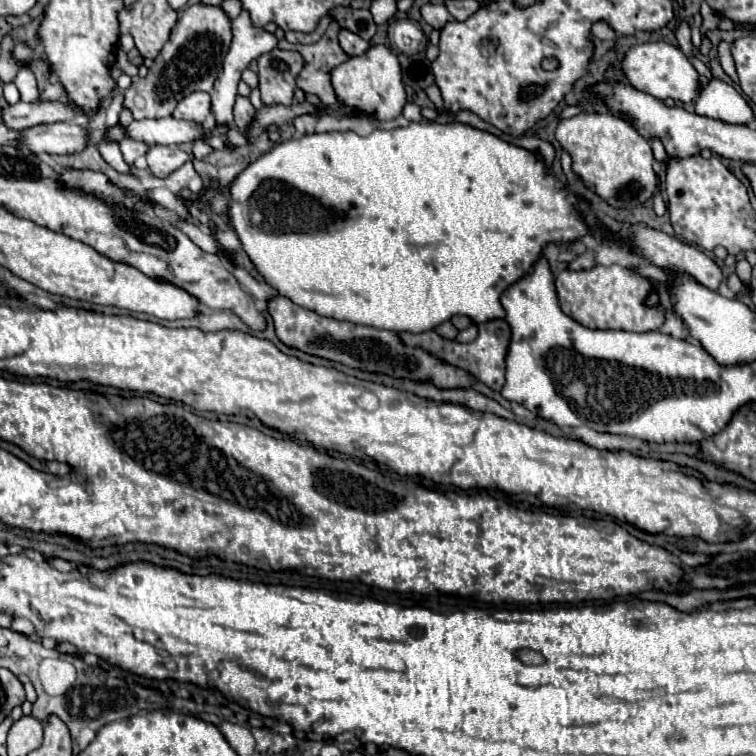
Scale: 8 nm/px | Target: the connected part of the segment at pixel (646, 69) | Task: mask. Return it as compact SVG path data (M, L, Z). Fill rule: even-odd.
M663 41L633 47L627 53L627 57L623 59L623 67L625 67L625 75L627 75L629 83L635 89L649 93L649 95L655 95L661 101L673 99L673 101L681 101L681 103L691 103L701 87L699 73L693 67L693 63L687 59L687 55L679 47L673 47Z

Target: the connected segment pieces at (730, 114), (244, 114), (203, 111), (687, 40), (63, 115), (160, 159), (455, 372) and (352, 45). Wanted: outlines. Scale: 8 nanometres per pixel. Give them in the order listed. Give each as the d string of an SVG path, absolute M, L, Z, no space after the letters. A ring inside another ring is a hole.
M713 81L713 85L703 87L699 99L695 101L695 111L697 115L733 125L749 125L755 121L753 109L745 101L745 97L725 81Z
M237 97L233 115L235 115L237 129L243 133L243 127L247 127L247 123L251 123L251 119L255 119L255 107L251 105L251 101L247 97Z
M199 91L199 93L191 93L191 95L187 95L187 97L183 97L179 101L179 105L173 111L173 117L203 125L203 121L207 119L209 113L211 113L209 93L201 93Z
M685 21L679 23L675 29L675 37L679 41L679 47L689 55L689 51L691 51L691 27L689 27L689 23L685 23Z
M63 101L53 103L13 103L3 107L3 125L9 129L27 129L41 123L55 123L65 121L73 115L81 113L77 107L67 105Z
M153 145L147 151L147 169L159 177L165 179L167 175L171 175L175 169L179 169L189 157L185 151L181 151L177 145L175 147L167 147L167 145Z
M273 297L267 301L267 311L273 317L275 333L287 347L299 349L303 353L329 359L351 369L361 369L367 373L389 375L395 379L411 379L415 383L433 383L437 389L469 389L473 387L473 375L455 367L433 353L425 351L423 347L409 347L401 341L399 333L383 331L375 327L363 327L347 321L337 321L329 317L321 317L315 311L303 309L287 297Z
M341 29L339 33L339 45L341 49L349 55L349 57L355 57L355 55L363 55L363 51L369 49L369 43L363 41L359 35L347 31L347 29Z

